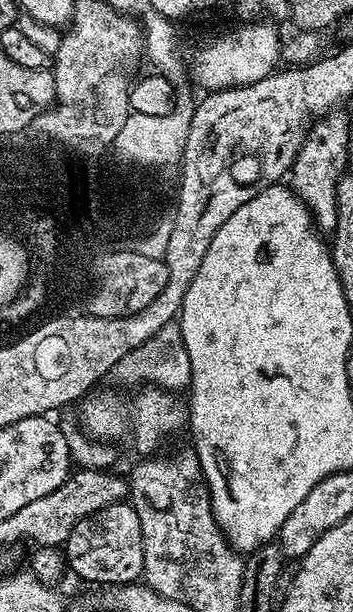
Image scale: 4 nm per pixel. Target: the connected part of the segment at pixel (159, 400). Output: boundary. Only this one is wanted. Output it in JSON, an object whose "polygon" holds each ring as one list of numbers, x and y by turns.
{"polygon":[[144,385,130,392,96,389,78,403,79,422,84,434,103,444,120,444,128,438,139,456,151,456,166,438,171,438,189,422,189,406,178,393]]}

